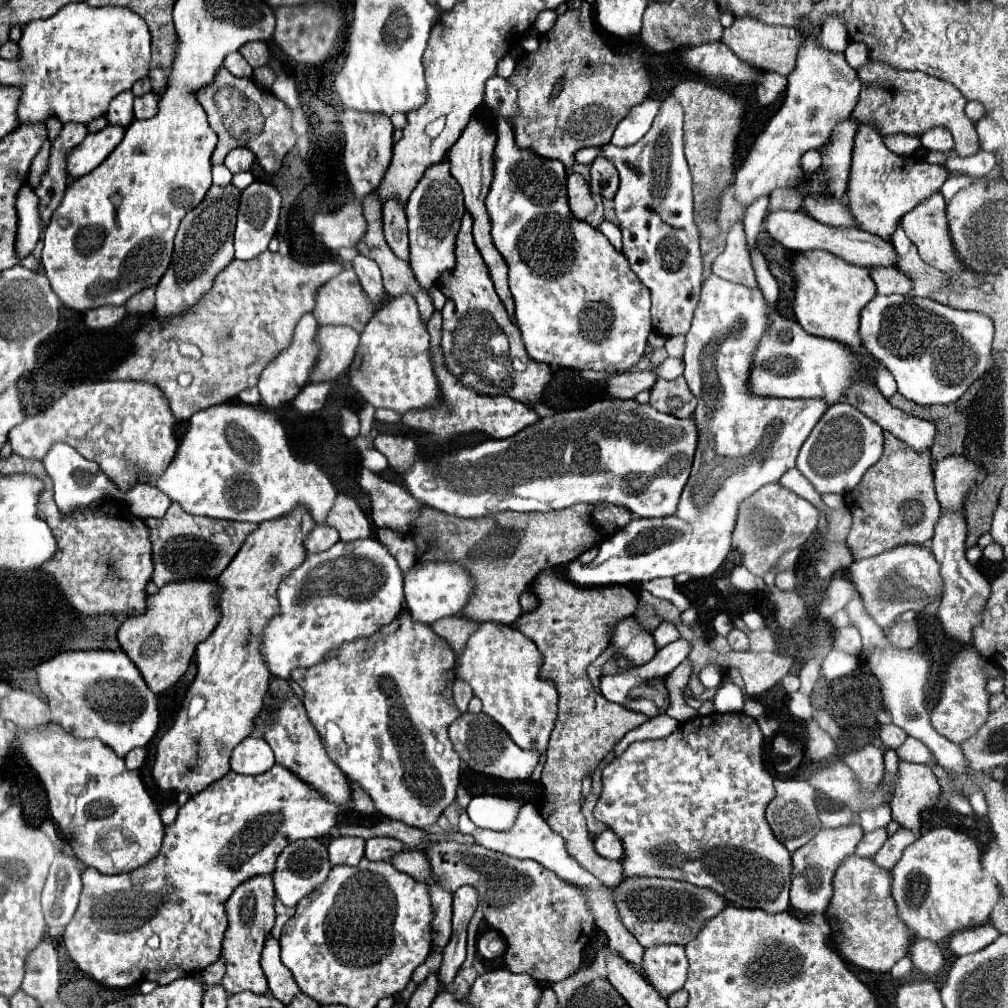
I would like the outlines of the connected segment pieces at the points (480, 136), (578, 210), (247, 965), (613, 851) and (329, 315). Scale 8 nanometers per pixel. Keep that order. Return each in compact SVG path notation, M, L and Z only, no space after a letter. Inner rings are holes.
M471 119L467 129L461 133L459 141L447 151L447 161L451 165L451 173L455 175L457 183L463 187L463 195L465 195L465 207L467 211L473 215L473 237L475 237L475 245L489 269L489 275L491 275L491 281L495 285L495 291L499 295L499 299L503 301L505 309L507 309L507 315L509 319L513 321L513 297L511 297L511 291L509 291L509 285L507 285L507 263L503 261L501 253L495 249L493 241L491 241L491 235L489 235L489 229L491 229L491 223L489 223L489 217L487 217L487 209L485 209L485 195L489 191L489 185L491 185L491 165L493 165L493 147L495 147L495 131L491 131L489 127L485 127L481 121L477 119Z
M575 171L569 173L567 195L569 195L569 205L575 211L575 217L585 219L589 213L595 211L595 201L591 197L591 189L581 173L575 173Z
M255 875L243 881L225 903L229 925L223 939L223 957L227 961L227 973L221 983L229 995L241 991L267 993L267 981L259 965L259 959L261 959L265 937L271 933L275 923L273 903L275 903L275 891L273 891L271 875Z
M605 829L595 837L595 851L605 857L605 859L621 859L623 857L623 847L621 841L615 839L615 833L611 829Z
M349 267L343 273L339 273L339 277L333 277L329 283L325 283L319 289L313 315L315 315L319 325L347 325L347 327L355 329L357 333L361 333L365 329L367 321L375 315L375 311L385 307L389 301L391 301L391 295L383 295L379 301L369 299L369 295L363 291L363 287L359 283L357 273Z

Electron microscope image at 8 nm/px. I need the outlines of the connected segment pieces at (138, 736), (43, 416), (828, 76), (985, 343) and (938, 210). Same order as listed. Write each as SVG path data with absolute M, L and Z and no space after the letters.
M87 649L87 651L61 651L55 657L39 663L35 667L37 681L43 695L51 707L51 721L63 727L77 739L101 739L107 747L111 747L119 757L125 757L133 747L145 747L157 731L159 711L157 697L147 689L143 677L137 673L139 669L131 663L131 659L121 651L111 649Z
M97 381L71 387L43 413L25 417L9 431L9 443L21 457L43 459L55 441L63 441L85 459L95 461L113 485L127 493L125 481L141 481L143 467L167 467L173 461L177 451L175 423L167 397L153 383Z
M803 23L801 33L805 37L797 65L789 73L789 83L783 93L783 103L779 111L771 117L765 131L753 143L743 167L735 173L733 189L737 201L743 205L751 205L757 197L771 195L773 189L779 187L797 187L803 179L801 157L809 149L821 149L831 139L833 129L853 117L853 109L859 101L861 81L855 69L851 69L845 61L843 53L827 53L815 45L815 37L819 29L811 23Z
M889 295L873 297L859 315L859 337L863 347L885 365L899 387L899 393L919 405L949 405L955 403L979 377L987 373L993 365L993 323L987 315L975 311L957 311L947 305L935 303L931 299Z
M935 193L933 197L929 197L927 201L923 201L923 205L917 205L913 211L905 213L903 219L901 219L901 225L903 229L907 231L909 239L917 245L919 249L919 255L925 263L929 263L931 267L943 271L943 273L971 273L971 275L977 275L973 269L969 269L963 261L959 261L959 255L955 251L955 245L953 245L953 239L951 239L951 233L949 233L949 221L947 221L947 213L945 213L945 201L941 197L941 193Z

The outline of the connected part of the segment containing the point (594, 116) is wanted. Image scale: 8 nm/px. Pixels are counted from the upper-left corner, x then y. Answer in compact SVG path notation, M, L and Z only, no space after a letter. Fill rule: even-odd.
M583 1L579 9L567 9L557 17L555 27L549 33L543 33L539 39L539 51L521 55L515 73L509 81L519 91L519 117L515 119L513 131L515 141L523 149L531 149L541 157L559 159L565 169L571 169L575 151L583 147L595 147L611 141L611 135L619 121L631 111L631 107L639 105L651 93L651 75L645 65L645 49L639 43L629 47L621 47L613 51L595 29L589 19L589 3Z

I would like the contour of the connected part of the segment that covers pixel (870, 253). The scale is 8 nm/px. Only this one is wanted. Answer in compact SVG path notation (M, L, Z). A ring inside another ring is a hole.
M775 211L765 217L765 223L767 223L767 231L773 237L777 237L777 241L783 243L787 249L795 249L795 251L823 249L823 251L835 253L837 257L841 257L853 265L867 267L867 269L897 265L897 261L899 261L899 253L891 241L887 241L879 235L873 235L869 231L863 231L863 229L829 227L829 225L823 225L799 211Z

